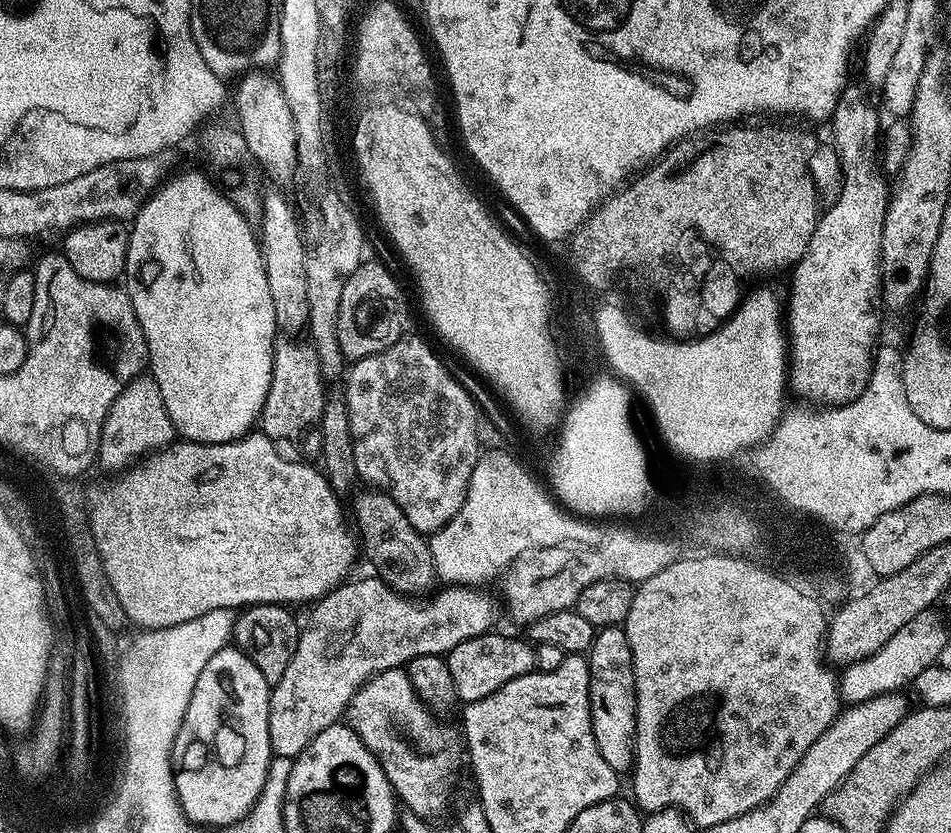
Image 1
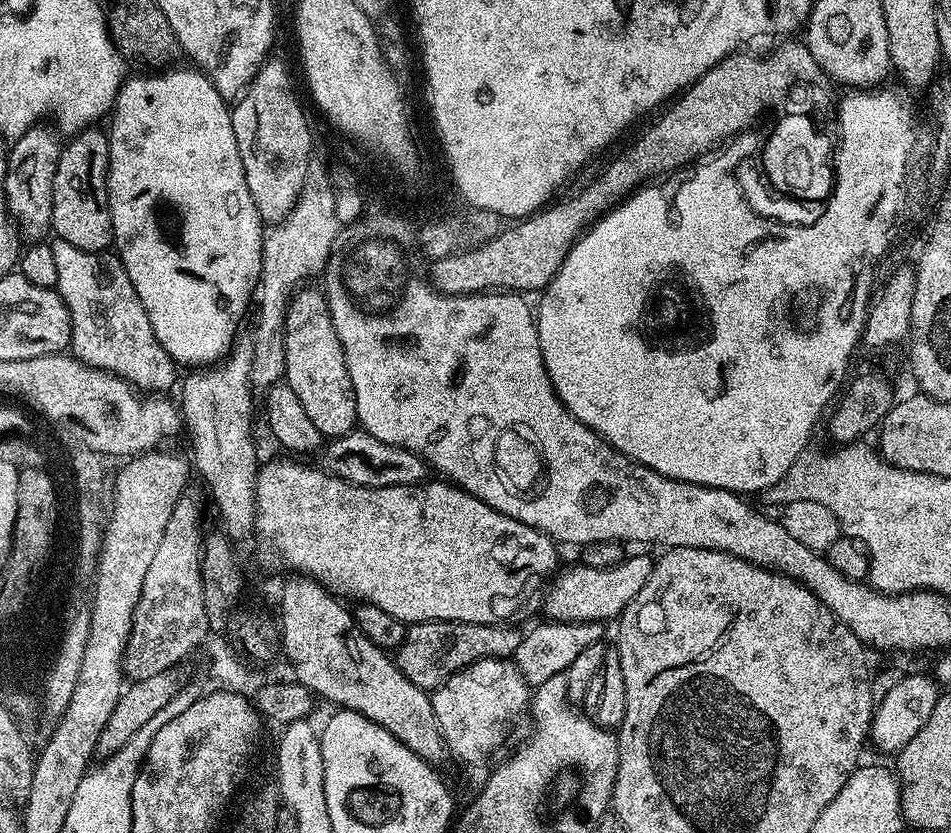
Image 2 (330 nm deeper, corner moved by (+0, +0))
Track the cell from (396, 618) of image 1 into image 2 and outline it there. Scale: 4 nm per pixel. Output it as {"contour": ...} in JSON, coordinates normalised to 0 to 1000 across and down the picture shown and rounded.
{"contour":[[[665,666],[657,670],[650,679],[641,679],[637,684],[625,684],[620,679],[607,676],[606,682],[597,682],[593,688],[590,685],[579,697],[580,707],[572,720],[572,735],[576,738],[573,741],[586,749],[647,745],[656,729],[667,718],[667,713],[671,713],[671,708],[679,703],[679,694],[683,694],[687,676],[687,669]]]}

